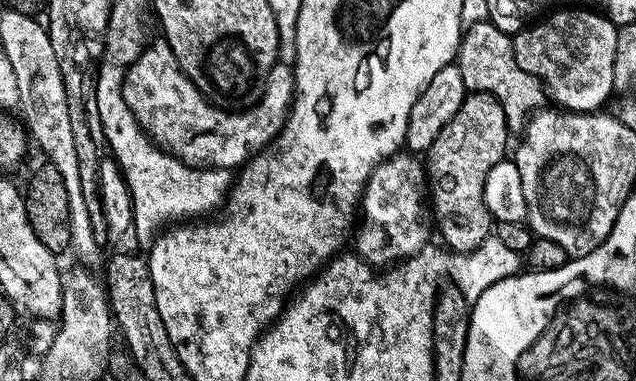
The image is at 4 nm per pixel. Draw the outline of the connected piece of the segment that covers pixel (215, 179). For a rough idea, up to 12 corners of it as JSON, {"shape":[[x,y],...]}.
{"shape":[[124,70],[95,75],[107,149],[128,181],[137,240],[167,218],[225,205],[224,168],[157,146],[122,96]]}

